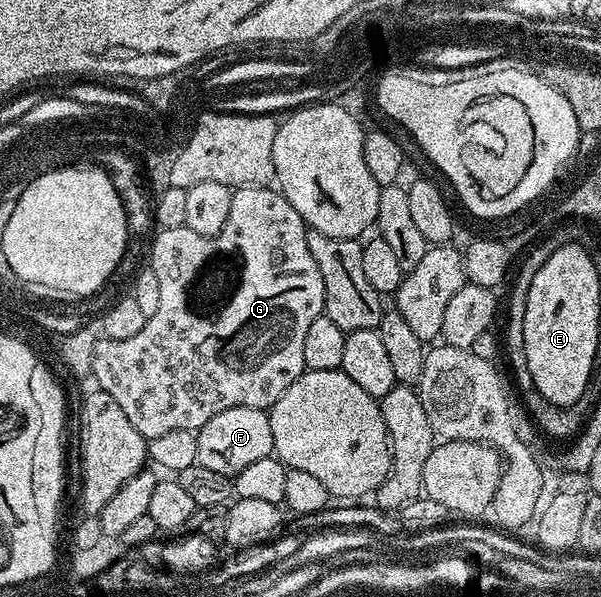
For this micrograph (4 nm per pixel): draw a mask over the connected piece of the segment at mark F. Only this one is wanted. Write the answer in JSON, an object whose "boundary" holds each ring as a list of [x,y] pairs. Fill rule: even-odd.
{"boundary":[[[237,406],[233,410],[221,410],[217,418],[209,418],[209,422],[205,422],[205,426],[197,433],[198,464],[232,478],[245,470],[245,466],[272,455],[274,451],[271,417],[262,408]]]}

